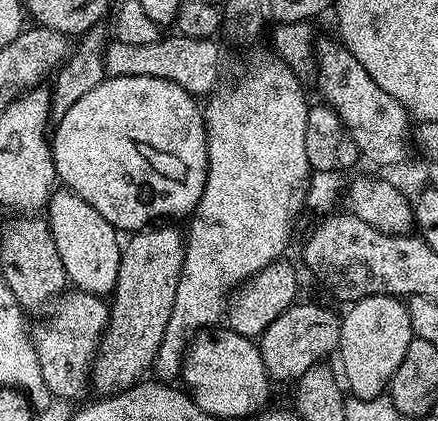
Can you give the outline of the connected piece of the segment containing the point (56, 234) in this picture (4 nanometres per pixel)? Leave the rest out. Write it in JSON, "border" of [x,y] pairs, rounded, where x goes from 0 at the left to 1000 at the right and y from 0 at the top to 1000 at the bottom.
{"border":[[[148,444],[126,447],[114,461],[100,515],[119,549],[128,596],[137,596],[137,625],[146,625],[153,670],[180,696],[249,708],[274,653],[281,575],[269,572],[272,546],[247,530],[247,520],[237,520],[219,492],[201,487],[192,473],[183,473],[183,463]]]}

